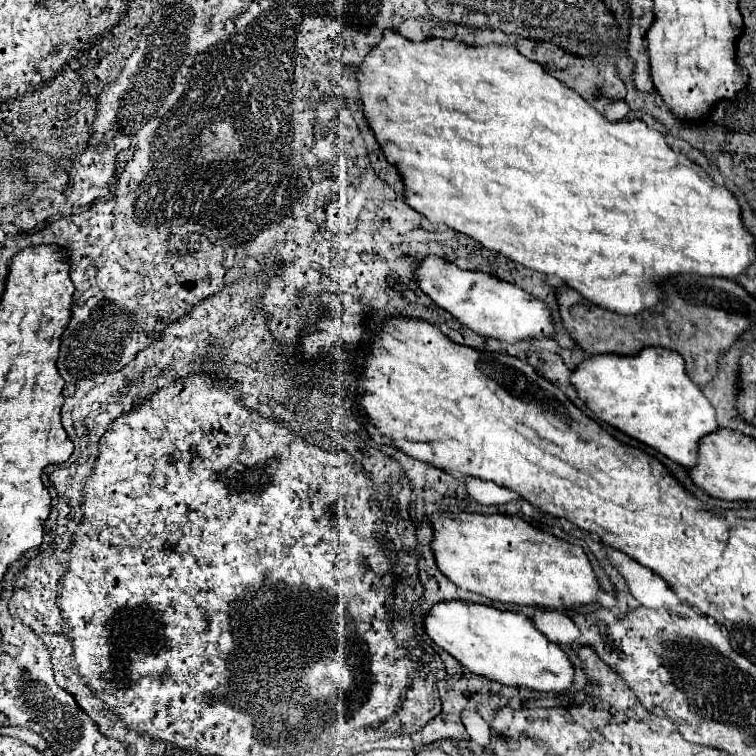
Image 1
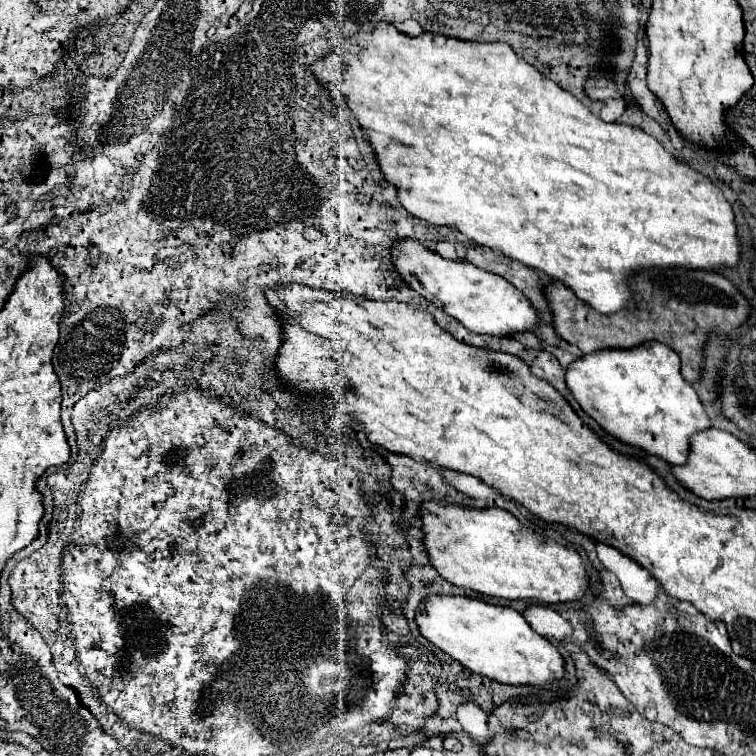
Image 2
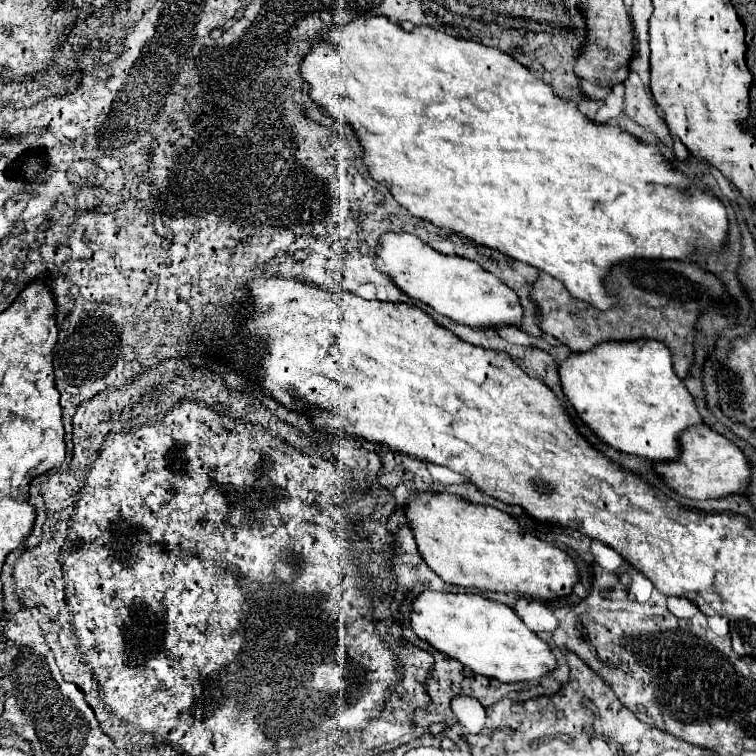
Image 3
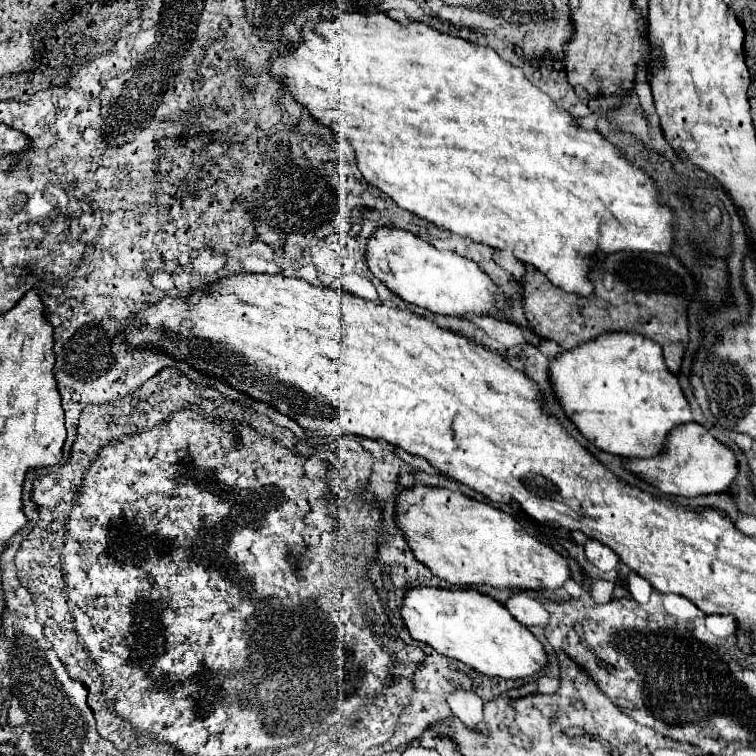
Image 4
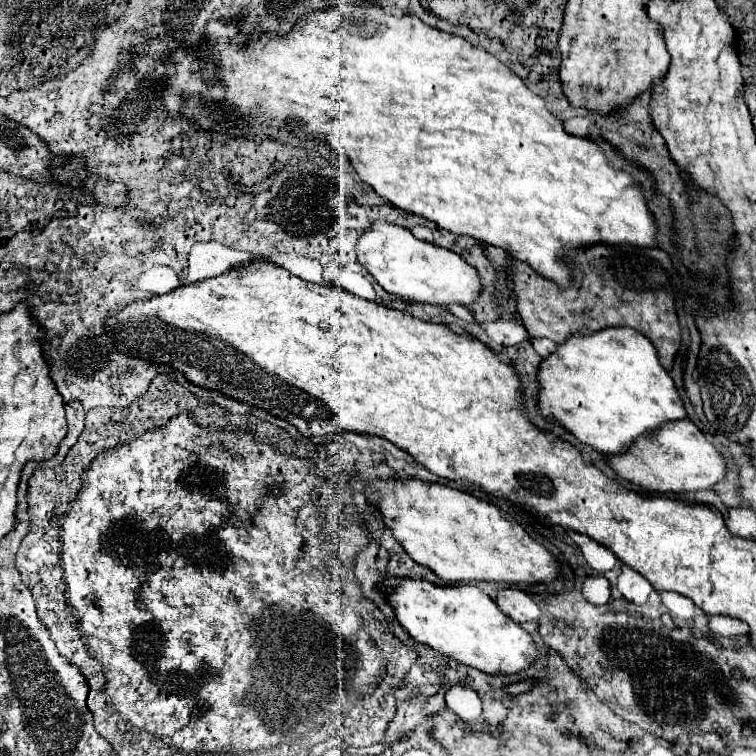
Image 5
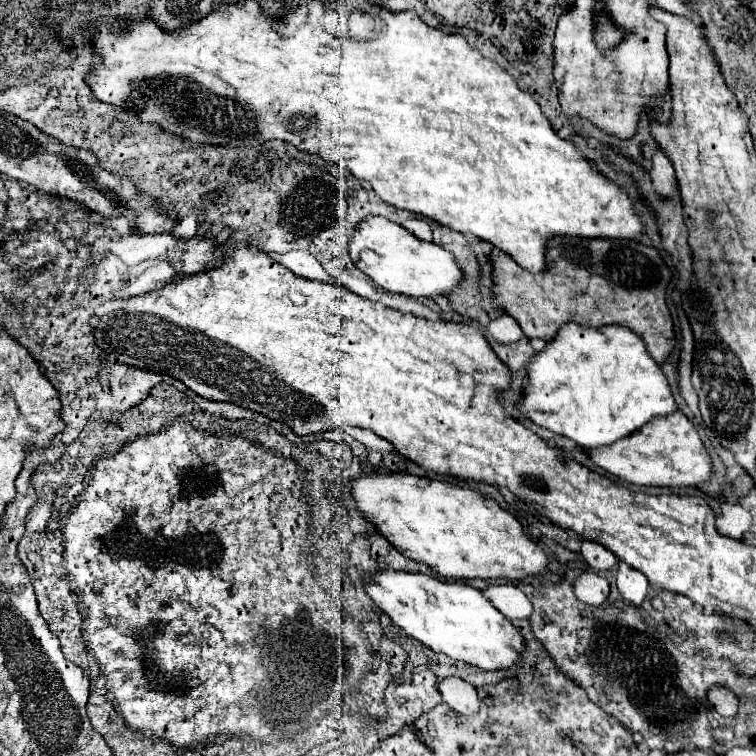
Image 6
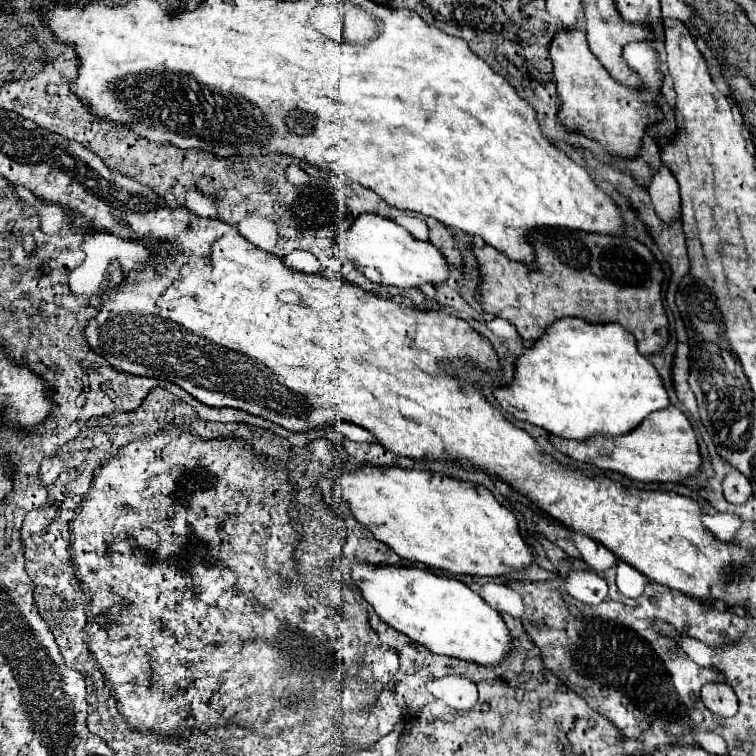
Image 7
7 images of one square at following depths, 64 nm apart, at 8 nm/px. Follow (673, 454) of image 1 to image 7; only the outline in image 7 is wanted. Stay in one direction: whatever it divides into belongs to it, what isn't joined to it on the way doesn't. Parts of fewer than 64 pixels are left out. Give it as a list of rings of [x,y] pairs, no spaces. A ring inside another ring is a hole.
[[[566,318],[550,324],[546,336],[526,348],[514,362],[514,378],[494,390],[498,404],[514,418],[540,426],[556,436],[584,440],[586,436],[622,436],[634,430],[650,412],[670,406],[668,394],[656,368],[636,350],[636,338],[618,324],[586,324],[586,320]]]

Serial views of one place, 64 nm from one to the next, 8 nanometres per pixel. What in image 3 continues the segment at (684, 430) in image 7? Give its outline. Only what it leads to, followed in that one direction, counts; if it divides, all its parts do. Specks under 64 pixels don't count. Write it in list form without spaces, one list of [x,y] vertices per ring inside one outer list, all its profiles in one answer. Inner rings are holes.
[[[696,424],[694,428],[682,432],[680,444],[682,452],[678,454],[678,460],[654,462],[654,472],[672,492],[692,500],[708,500],[728,494],[742,494],[746,490],[750,464],[744,458],[742,450],[730,440],[726,440],[722,434],[716,434],[706,424]]]

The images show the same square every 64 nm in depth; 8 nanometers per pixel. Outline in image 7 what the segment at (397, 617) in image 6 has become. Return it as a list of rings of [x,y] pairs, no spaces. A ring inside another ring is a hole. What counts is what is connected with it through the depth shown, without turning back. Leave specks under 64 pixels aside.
[[[354,562],[352,582],[382,622],[404,632],[434,654],[486,666],[498,664],[510,650],[512,640],[500,614],[460,580],[414,566],[374,566]]]

